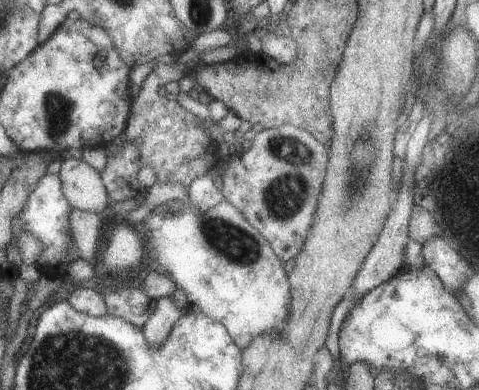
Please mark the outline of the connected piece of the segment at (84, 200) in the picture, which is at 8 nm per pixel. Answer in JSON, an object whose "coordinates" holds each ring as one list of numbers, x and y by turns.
{"coordinates":[[78,158,64,159,60,176,73,208,107,214,112,199,102,174,92,165]]}

